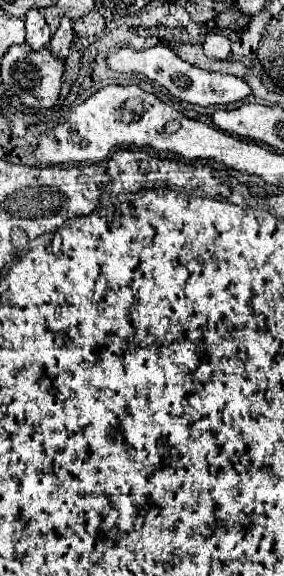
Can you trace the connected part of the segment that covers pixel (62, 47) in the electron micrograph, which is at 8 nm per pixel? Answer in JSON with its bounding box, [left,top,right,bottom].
[50,18,74,60]

